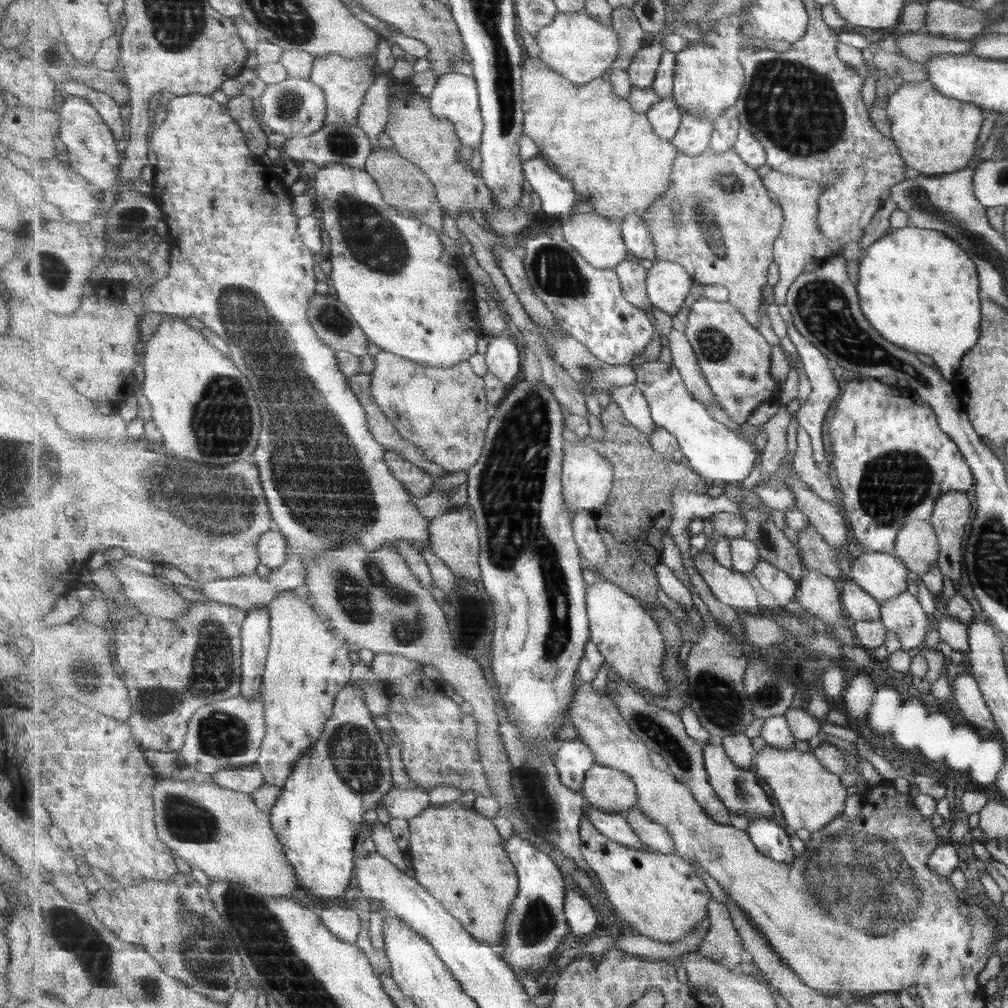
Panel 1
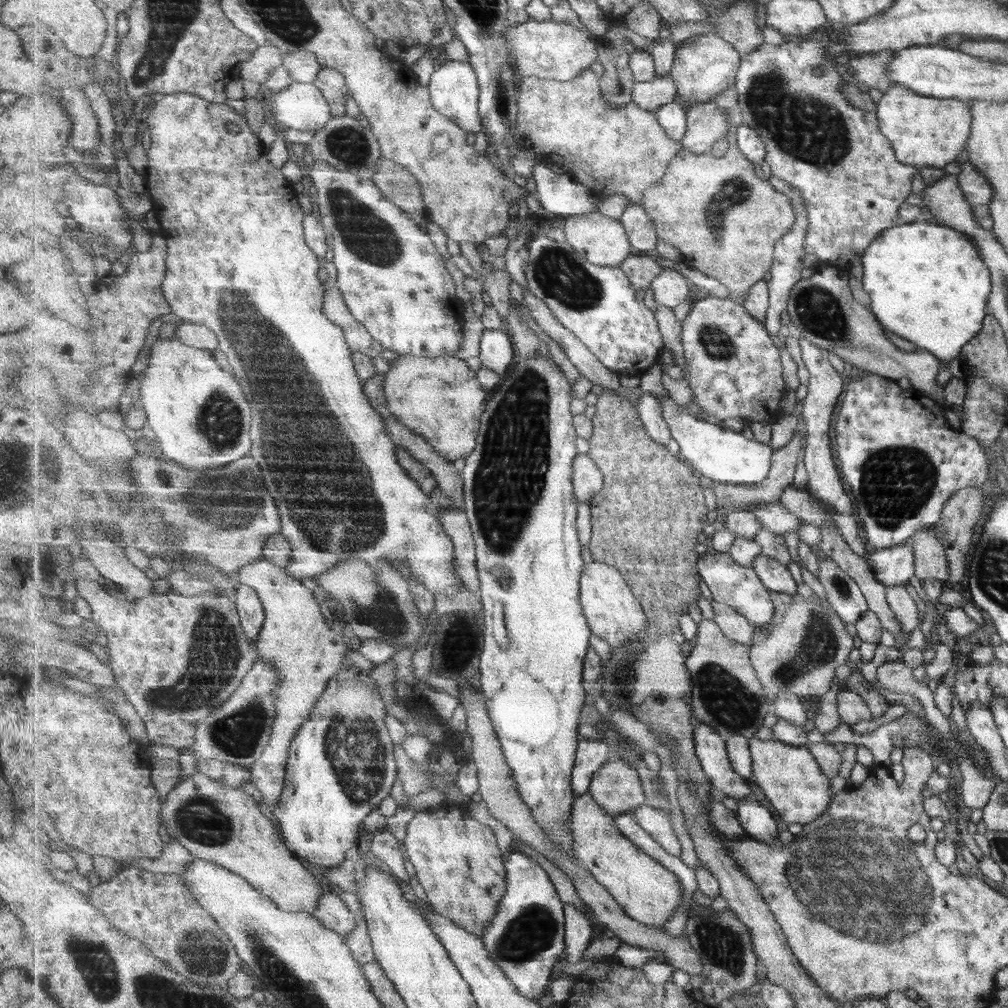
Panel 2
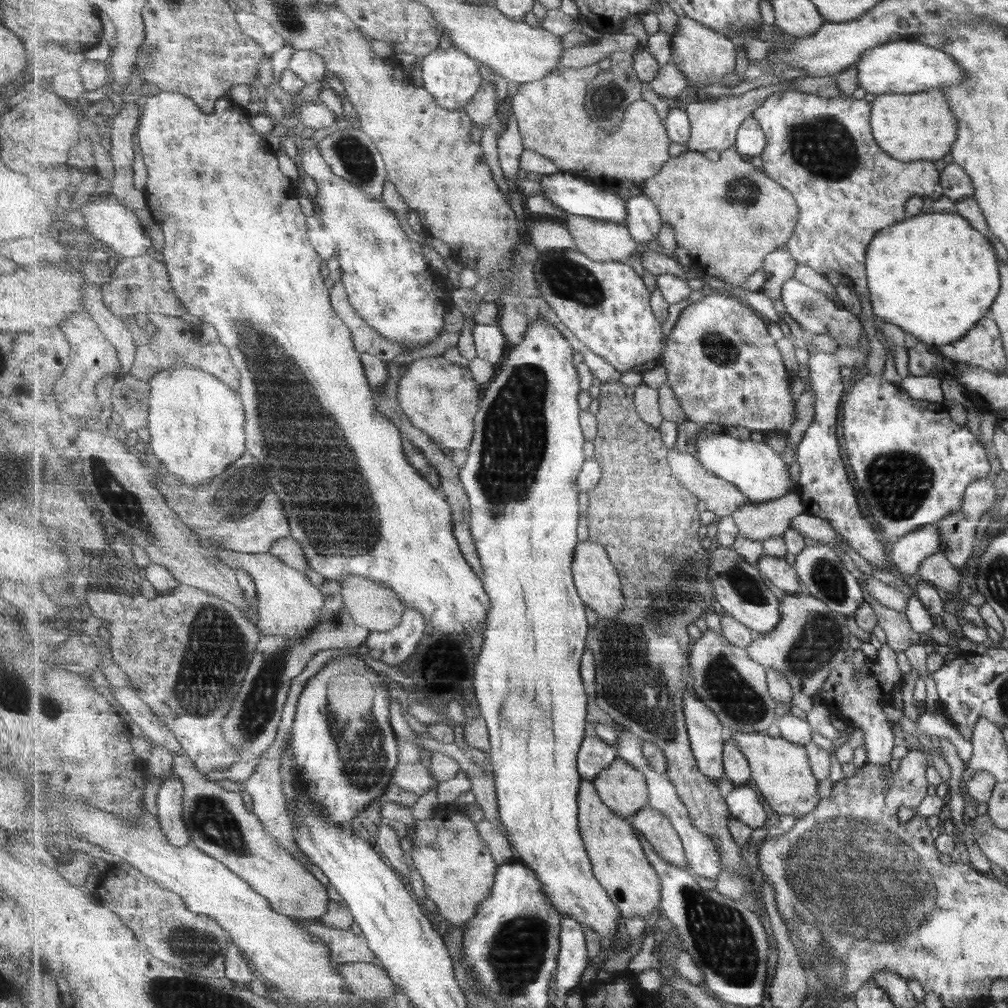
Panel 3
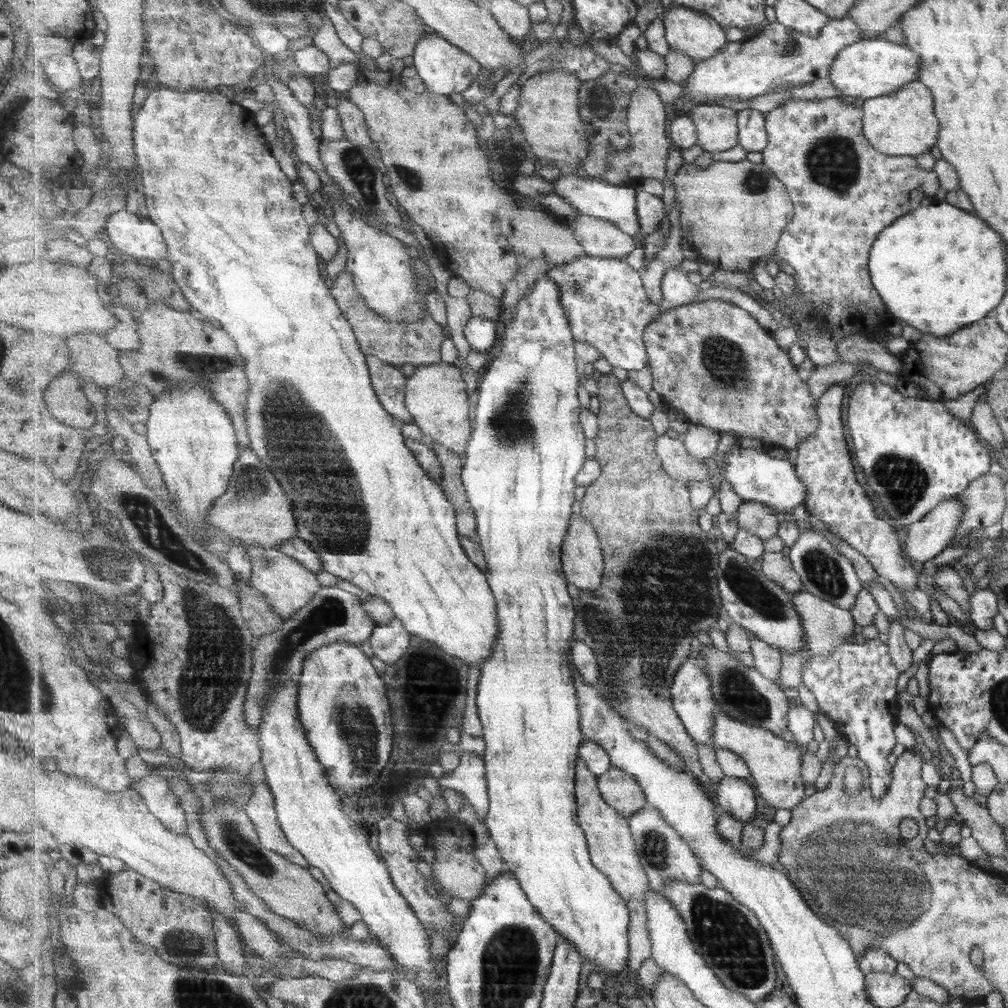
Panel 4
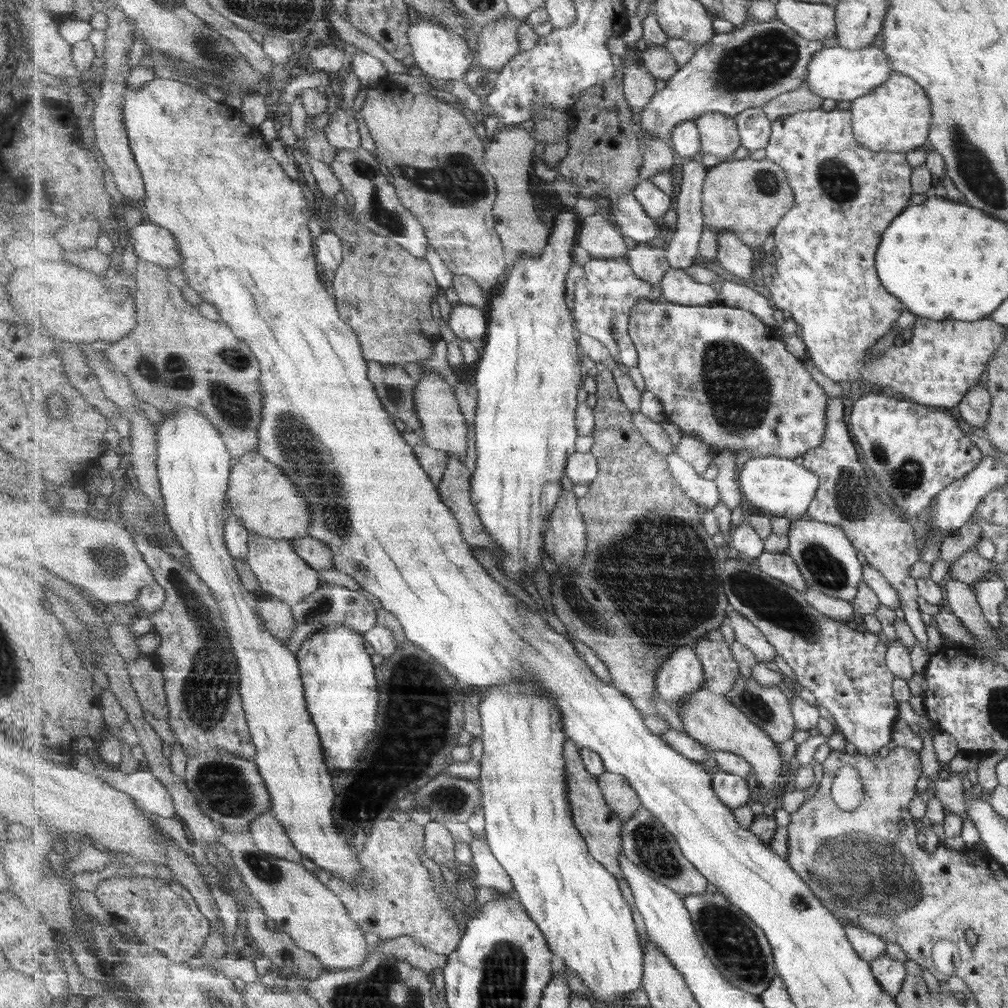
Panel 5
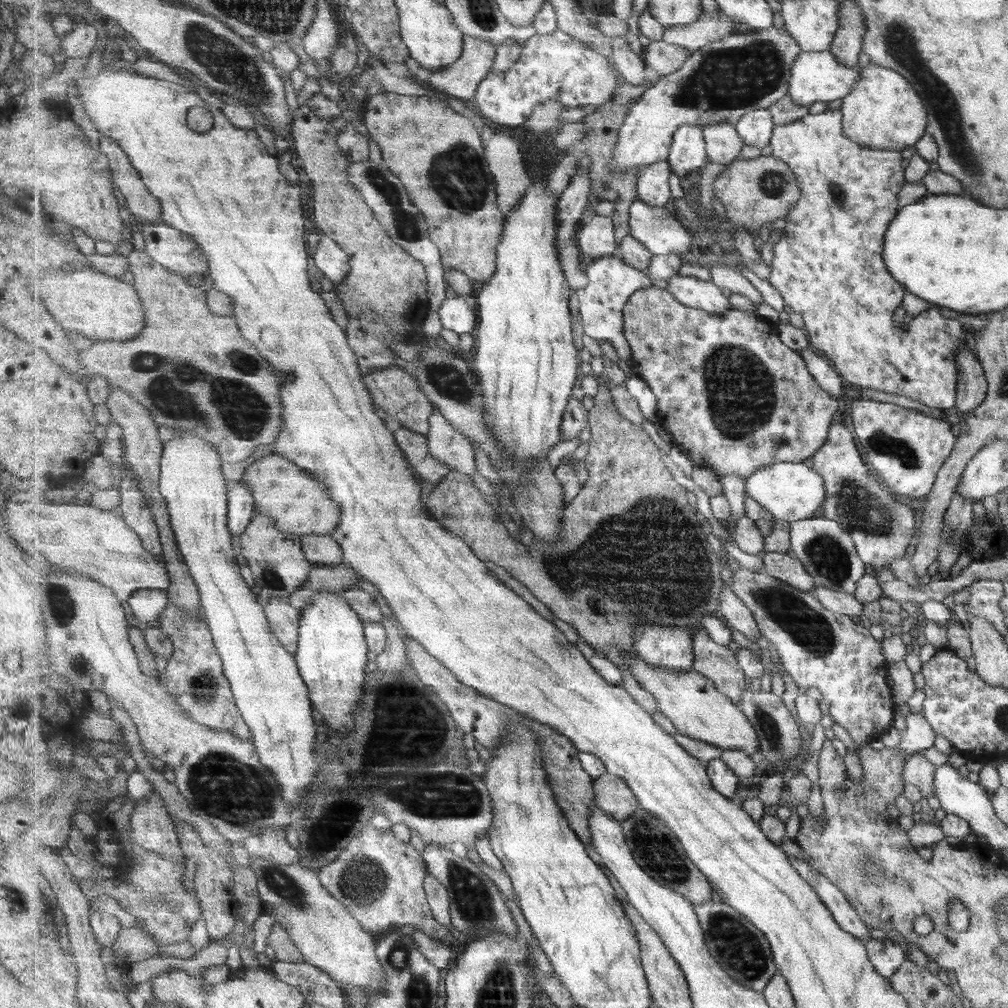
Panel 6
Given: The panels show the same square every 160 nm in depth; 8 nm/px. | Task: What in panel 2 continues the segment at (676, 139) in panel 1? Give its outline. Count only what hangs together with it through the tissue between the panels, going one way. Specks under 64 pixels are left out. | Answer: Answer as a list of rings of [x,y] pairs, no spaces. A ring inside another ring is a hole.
[[[712,102],[688,106],[688,127],[682,143],[685,149],[697,155],[711,152],[714,142],[729,134],[729,125],[723,111]]]

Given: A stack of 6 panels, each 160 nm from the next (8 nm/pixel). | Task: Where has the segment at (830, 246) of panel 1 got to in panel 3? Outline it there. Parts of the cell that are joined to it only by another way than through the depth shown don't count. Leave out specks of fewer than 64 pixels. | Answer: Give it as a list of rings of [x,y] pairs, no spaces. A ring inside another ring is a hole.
[[[787,245],[768,254],[764,262],[764,269],[771,276],[763,284],[762,290],[771,301],[782,299],[783,285],[788,280],[795,278],[797,264],[797,260],[790,253]]]

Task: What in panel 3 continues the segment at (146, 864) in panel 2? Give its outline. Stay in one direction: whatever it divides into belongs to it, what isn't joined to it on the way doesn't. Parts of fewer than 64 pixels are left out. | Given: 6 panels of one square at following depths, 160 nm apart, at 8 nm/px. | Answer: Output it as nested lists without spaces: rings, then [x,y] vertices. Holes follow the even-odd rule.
[[[172,771],[157,794],[158,820],[169,842],[177,846],[192,844],[191,835],[183,818],[184,784]]]

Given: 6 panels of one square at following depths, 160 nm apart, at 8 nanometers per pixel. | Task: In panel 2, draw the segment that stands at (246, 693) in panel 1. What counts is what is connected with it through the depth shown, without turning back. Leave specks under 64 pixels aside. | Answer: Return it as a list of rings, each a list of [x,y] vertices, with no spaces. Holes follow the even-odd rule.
[[[239,583],[239,587],[233,597],[240,613],[242,627],[247,637],[249,637],[249,641],[257,643],[266,619],[262,600],[254,588],[242,583]]]

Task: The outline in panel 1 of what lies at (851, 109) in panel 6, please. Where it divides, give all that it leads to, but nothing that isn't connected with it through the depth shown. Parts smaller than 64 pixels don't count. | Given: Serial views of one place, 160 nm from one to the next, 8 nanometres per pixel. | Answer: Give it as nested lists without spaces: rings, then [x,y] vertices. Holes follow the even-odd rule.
[[[925,81],[902,82],[892,87],[883,106],[890,126],[890,138],[905,167],[920,175],[939,176],[967,167],[984,115],[976,104],[943,96]]]

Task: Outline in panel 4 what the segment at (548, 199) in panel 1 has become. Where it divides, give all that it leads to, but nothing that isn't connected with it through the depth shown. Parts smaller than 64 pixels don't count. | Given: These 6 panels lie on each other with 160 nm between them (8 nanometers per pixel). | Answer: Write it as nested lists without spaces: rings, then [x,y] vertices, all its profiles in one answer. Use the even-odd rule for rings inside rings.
[[[571,174],[562,175],[555,181],[555,193],[575,209],[579,209],[579,212],[607,220],[633,237],[641,233],[641,220],[637,214],[638,191],[639,189],[626,187],[626,185],[611,185],[600,179],[587,180]]]

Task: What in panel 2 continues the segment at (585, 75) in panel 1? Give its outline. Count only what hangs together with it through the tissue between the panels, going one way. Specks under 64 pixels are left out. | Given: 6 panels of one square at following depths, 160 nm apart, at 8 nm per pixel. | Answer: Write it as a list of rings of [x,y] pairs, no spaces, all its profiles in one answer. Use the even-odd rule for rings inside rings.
[[[529,19],[526,23],[515,23],[506,28],[506,41],[510,50],[510,61],[522,78],[538,76],[542,79],[569,82],[584,74],[584,70],[588,70],[591,64],[598,63],[599,39],[595,40],[570,22],[539,22]]]

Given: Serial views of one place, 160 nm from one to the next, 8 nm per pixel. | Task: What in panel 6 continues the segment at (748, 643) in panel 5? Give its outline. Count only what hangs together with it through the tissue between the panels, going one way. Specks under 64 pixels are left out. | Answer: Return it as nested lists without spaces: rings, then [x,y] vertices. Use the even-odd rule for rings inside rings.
[[[727,585],[722,590],[719,615],[725,618],[727,626],[734,627],[749,640],[762,635],[752,610]]]

